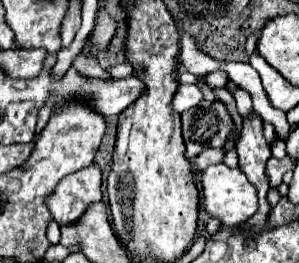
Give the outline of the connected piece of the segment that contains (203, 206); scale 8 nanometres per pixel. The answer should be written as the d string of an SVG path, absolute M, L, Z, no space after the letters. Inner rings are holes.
M216 164L216 166L208 166L202 172L202 178L200 178L200 210L204 210L208 216L216 218L220 222L220 226L236 228L236 226L244 224L248 218L252 218L256 214L256 208L258 208L256 188L252 188L252 184L244 176L244 172L240 172L240 168L232 170L224 164Z

